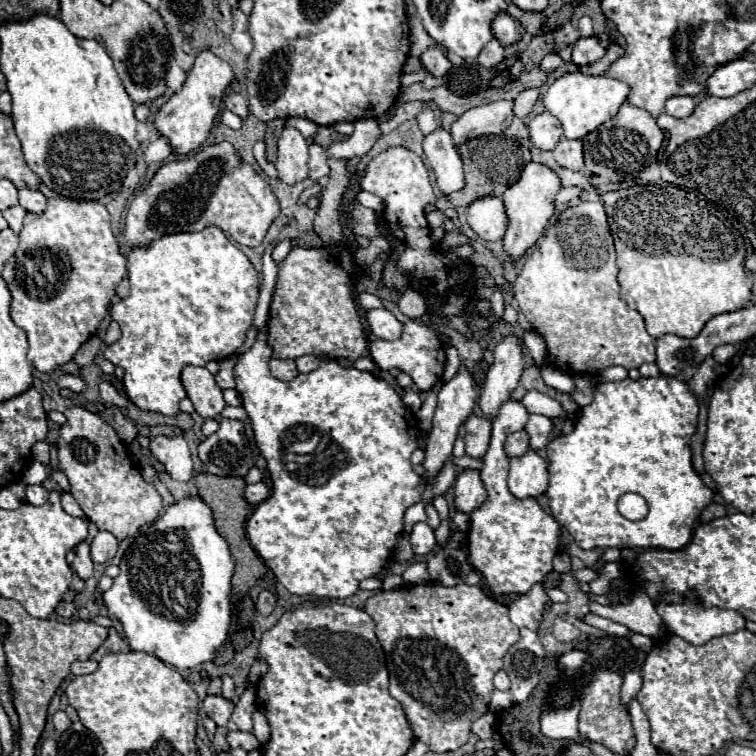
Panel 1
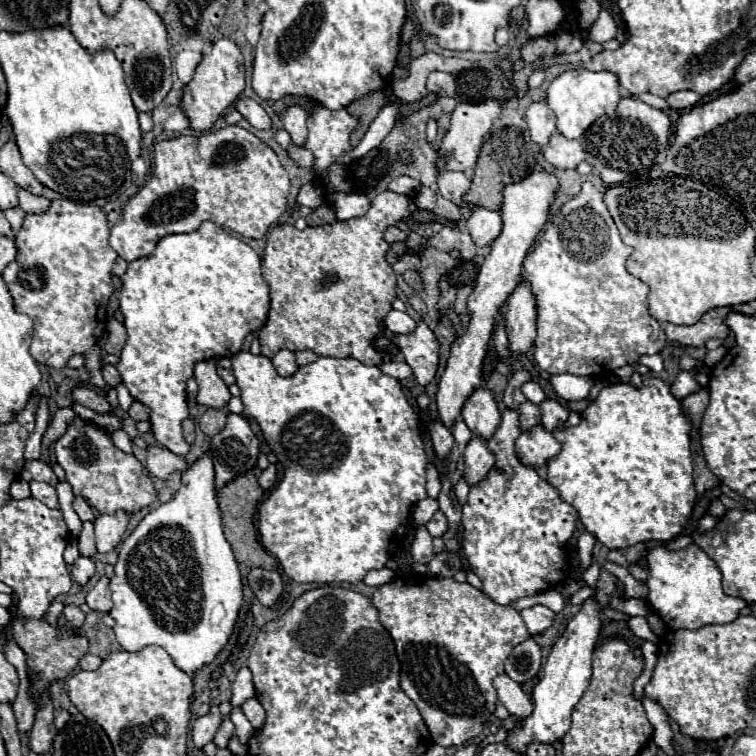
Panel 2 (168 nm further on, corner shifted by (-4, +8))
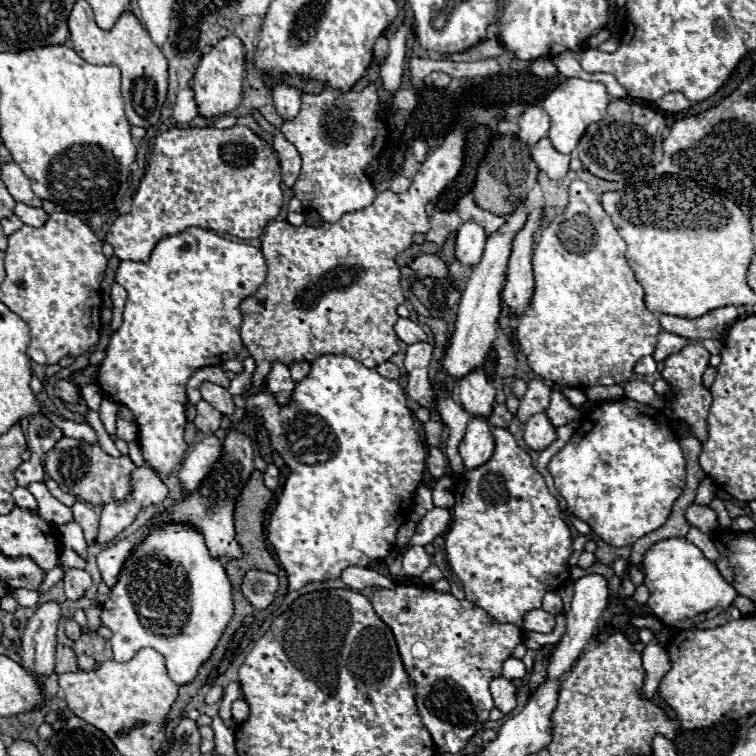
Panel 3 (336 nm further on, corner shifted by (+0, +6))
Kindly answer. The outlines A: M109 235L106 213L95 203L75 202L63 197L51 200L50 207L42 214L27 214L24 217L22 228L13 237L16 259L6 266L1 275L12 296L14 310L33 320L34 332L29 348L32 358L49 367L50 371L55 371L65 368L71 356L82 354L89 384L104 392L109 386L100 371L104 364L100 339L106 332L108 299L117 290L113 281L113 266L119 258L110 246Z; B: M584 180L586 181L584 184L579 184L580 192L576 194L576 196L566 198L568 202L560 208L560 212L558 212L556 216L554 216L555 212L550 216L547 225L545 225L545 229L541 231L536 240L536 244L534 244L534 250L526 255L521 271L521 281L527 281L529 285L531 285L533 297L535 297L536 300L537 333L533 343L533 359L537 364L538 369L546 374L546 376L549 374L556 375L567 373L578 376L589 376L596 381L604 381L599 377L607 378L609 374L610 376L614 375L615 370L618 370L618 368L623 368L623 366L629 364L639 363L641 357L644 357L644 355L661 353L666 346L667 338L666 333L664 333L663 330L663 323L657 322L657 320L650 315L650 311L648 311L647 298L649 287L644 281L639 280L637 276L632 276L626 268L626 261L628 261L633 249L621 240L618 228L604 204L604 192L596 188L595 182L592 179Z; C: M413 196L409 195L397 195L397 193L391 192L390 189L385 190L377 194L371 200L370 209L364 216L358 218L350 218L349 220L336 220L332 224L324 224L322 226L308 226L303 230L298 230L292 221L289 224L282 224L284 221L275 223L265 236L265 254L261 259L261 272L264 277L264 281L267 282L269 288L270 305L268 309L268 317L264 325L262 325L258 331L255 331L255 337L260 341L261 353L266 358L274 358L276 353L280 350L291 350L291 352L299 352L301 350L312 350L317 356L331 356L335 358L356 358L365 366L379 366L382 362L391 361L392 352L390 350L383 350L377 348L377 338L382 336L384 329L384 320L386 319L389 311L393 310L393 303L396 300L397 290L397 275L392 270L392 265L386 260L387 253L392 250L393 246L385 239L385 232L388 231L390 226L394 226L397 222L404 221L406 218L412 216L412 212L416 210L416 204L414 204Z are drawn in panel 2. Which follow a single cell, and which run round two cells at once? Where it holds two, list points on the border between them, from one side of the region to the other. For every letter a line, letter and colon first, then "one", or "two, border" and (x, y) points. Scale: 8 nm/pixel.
A: one
B: one
C: one

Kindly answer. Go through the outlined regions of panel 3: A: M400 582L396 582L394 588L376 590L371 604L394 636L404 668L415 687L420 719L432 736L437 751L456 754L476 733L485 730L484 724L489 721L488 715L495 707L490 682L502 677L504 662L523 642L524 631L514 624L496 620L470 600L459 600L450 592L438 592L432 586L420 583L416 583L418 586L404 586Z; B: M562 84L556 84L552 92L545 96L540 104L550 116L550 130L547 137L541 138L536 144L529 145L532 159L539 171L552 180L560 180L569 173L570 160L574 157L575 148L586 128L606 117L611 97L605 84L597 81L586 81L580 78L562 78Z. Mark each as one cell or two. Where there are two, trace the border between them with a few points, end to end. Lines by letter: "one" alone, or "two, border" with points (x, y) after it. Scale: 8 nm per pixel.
A: one
B: two, border (547, 136), (559, 151), (573, 154)

